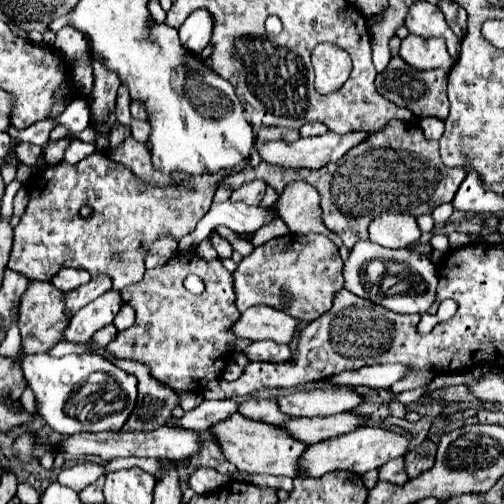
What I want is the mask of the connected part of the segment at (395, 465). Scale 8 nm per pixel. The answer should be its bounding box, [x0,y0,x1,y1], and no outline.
[378,458,408,484]

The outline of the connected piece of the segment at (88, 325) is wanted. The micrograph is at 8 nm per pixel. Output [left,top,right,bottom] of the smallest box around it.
[62,290,123,344]

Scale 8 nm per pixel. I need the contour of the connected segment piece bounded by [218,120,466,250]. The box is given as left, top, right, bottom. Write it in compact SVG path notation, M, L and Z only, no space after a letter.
M392 120L384 130L370 134L362 144L354 146L352 150L348 150L348 154L344 154L344 158L340 158L338 162L326 164L320 170L284 170L282 166L272 166L270 162L260 162L258 166L246 166L242 172L230 174L226 178L222 178L218 182L220 186L226 186L230 190L236 190L240 186L240 182L252 182L256 178L268 182L270 186L274 186L278 190L278 194L282 192L282 188L290 182L290 180L306 180L310 182L318 192L320 192L320 206L324 212L324 224L328 230L336 232L344 246L348 250L352 250L352 246L358 240L368 240L368 226L372 222L372 218L380 216L382 212L392 212L392 214L410 214L410 216L420 216L420 214L430 214L436 206L444 204L444 202L452 202L460 182L464 180L466 170L456 170L456 168L448 168L444 166L440 152L438 152L438 142L436 140L426 140L424 132L420 130L418 124L414 122L398 122Z

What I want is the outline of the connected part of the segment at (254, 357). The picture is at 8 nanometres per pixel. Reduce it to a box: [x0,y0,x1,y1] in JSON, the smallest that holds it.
[244,340,291,362]

